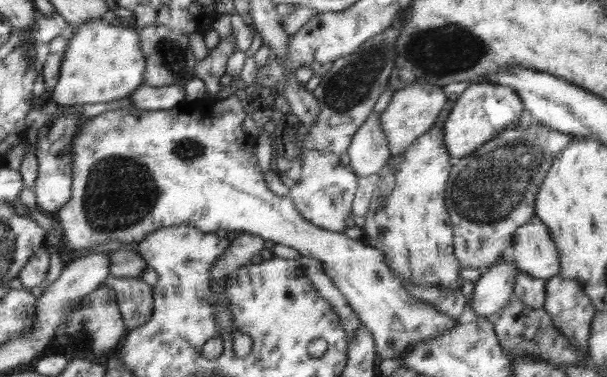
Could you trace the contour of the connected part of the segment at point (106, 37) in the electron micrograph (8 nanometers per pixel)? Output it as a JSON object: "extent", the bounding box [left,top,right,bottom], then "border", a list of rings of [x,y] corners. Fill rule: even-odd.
{"extent":[50,19,146,107],"border":[[[101,19],[89,20],[80,26],[80,29],[69,41],[69,48],[66,50],[62,62],[58,83],[50,93],[50,101],[67,107],[85,103],[110,102],[128,97],[135,89],[144,85],[146,57],[142,51],[140,35],[132,26],[115,27],[109,23],[103,23]]]}

